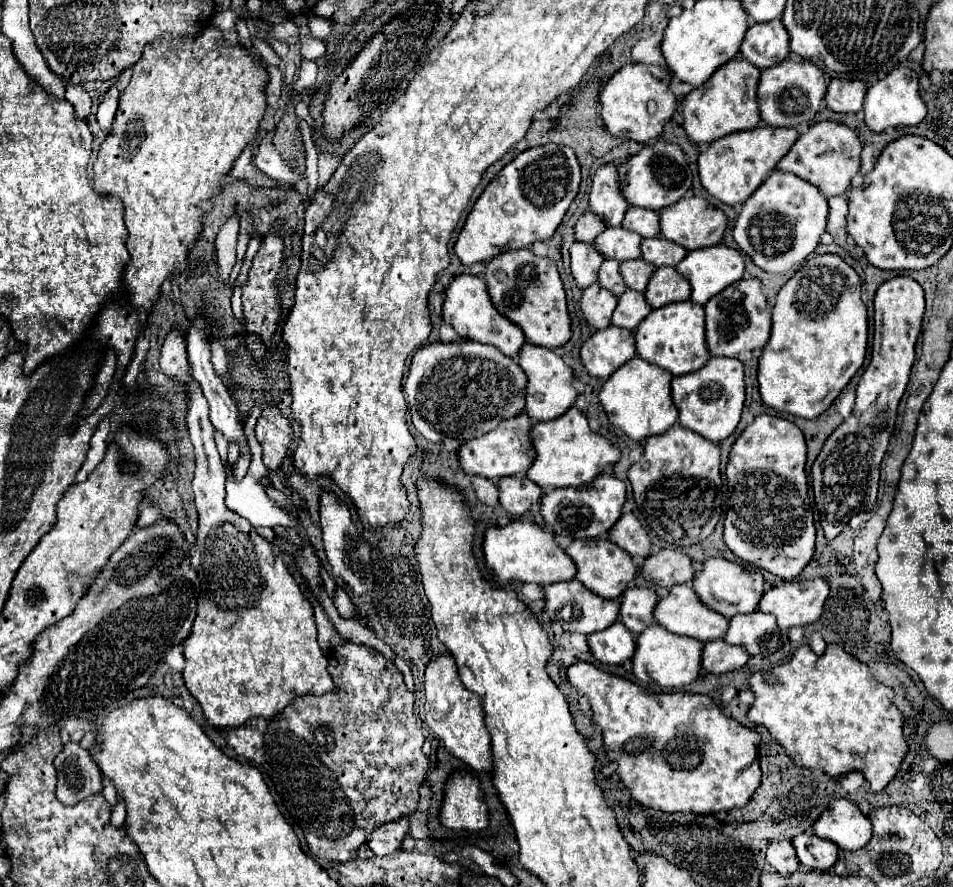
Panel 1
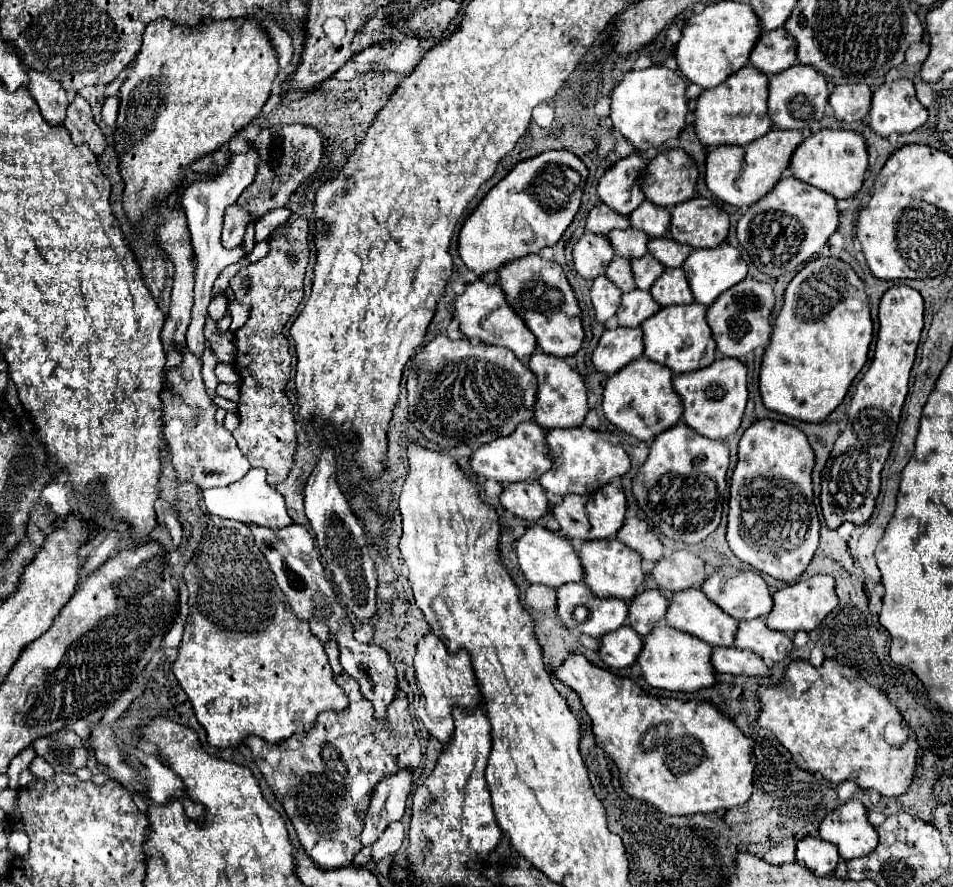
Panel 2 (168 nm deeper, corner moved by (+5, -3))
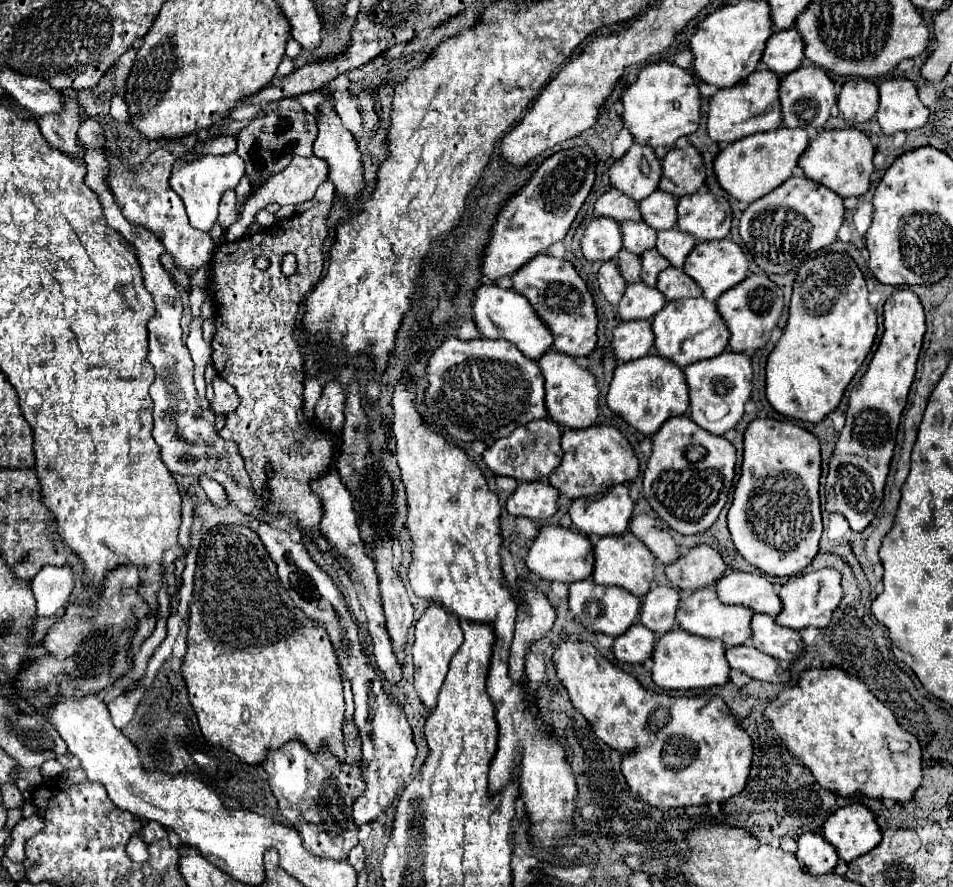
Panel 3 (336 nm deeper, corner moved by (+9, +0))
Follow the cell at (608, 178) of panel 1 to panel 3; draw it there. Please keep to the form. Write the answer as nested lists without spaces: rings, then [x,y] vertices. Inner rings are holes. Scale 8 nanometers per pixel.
[[[632,144],[632,148],[610,166],[610,184],[622,194],[640,202],[658,188],[662,168],[650,146]]]

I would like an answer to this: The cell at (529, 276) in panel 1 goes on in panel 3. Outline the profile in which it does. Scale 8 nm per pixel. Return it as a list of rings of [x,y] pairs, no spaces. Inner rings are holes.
[[[538,254],[526,262],[512,276],[512,288],[530,300],[538,318],[550,328],[554,336],[552,348],[568,356],[588,356],[596,346],[596,308],[586,282],[578,276],[574,266],[566,260],[558,260],[550,254]]]

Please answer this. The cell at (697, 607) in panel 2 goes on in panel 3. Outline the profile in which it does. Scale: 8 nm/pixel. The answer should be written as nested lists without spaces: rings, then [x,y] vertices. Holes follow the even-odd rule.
[[[702,588],[694,590],[688,598],[680,600],[678,612],[676,612],[676,626],[690,634],[698,634],[702,638],[718,638],[724,642],[724,646],[740,646],[746,644],[750,638],[750,618],[752,610],[744,606],[726,606],[718,600],[714,588]]]

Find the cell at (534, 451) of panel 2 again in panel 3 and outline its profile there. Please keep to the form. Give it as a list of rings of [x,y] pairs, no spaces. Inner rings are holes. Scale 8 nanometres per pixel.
[[[550,418],[532,420],[530,424],[520,426],[510,436],[494,442],[486,448],[482,454],[484,464],[498,476],[510,476],[518,482],[530,482],[530,480],[546,480],[546,476],[560,464],[564,452],[560,448],[560,426],[552,422]]]

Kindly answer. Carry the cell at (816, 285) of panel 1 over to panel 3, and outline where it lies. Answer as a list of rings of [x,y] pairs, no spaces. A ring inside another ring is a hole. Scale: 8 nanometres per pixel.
[[[824,252],[804,262],[794,280],[788,324],[784,326],[780,340],[766,360],[766,398],[772,408],[788,418],[822,422],[840,404],[846,386],[850,384],[874,344],[876,330],[876,312],[868,304],[864,276],[848,254]]]

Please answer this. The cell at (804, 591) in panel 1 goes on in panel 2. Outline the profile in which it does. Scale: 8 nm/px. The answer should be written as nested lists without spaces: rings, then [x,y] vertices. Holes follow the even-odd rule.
[[[814,575],[810,579],[800,579],[798,583],[786,585],[778,589],[774,595],[774,609],[766,617],[766,623],[774,631],[812,631],[816,629],[824,617],[838,605],[838,597],[834,593],[834,577],[832,575]]]

